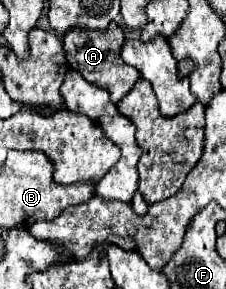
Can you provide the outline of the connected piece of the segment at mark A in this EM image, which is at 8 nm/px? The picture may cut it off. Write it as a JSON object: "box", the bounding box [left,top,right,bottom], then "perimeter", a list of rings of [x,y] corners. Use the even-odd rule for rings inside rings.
{"box":[64,23,140,103],"perimeter":[[[112,23],[104,33],[80,29],[80,31],[68,31],[68,35],[64,35],[64,51],[66,51],[66,59],[68,59],[70,67],[76,69],[86,81],[90,81],[98,87],[104,87],[110,93],[112,103],[118,103],[140,79],[140,73],[136,69],[132,69],[130,65],[126,65],[120,57],[120,49],[122,49],[124,41],[126,41],[124,31],[116,23]]]}

